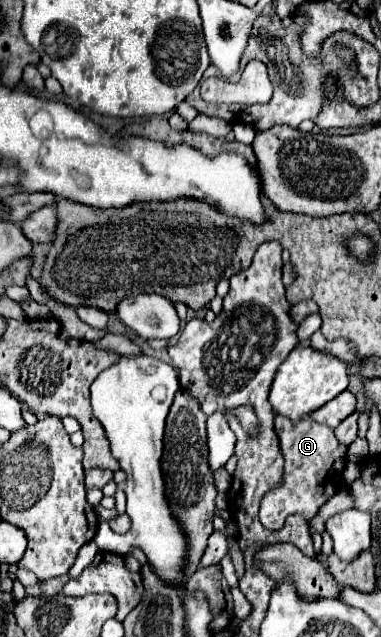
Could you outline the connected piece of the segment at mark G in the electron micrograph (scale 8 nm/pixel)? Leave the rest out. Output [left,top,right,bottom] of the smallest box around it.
[260,417,348,531]

